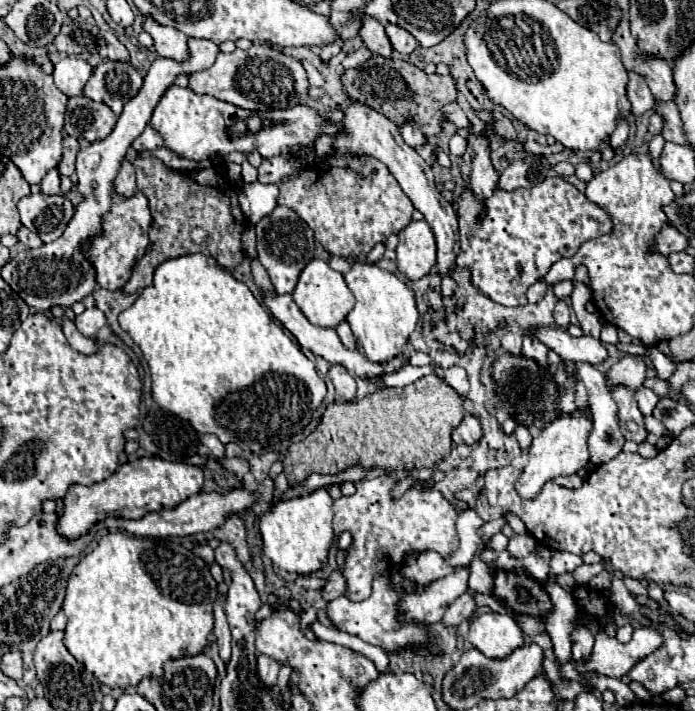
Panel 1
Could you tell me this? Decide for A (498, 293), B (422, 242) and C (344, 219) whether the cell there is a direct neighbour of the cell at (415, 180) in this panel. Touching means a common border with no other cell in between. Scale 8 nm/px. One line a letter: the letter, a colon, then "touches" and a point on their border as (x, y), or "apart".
A: touches (459, 238)
B: touches (434, 239)
C: touches (386, 167)

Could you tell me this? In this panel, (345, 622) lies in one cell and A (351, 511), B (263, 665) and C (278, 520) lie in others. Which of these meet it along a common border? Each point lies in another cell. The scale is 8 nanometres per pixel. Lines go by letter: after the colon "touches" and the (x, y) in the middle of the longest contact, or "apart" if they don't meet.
A: touches (371, 588)
B: apart
C: apart

